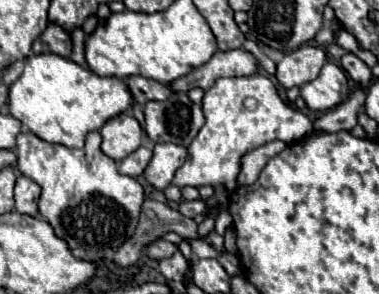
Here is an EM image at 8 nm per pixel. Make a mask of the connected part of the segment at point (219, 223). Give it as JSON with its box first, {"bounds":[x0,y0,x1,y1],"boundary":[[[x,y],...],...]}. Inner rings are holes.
{"bounds":[214,209,233,236],"boundary":[[[224,209],[222,210],[216,221],[215,221],[215,226],[214,226],[214,230],[217,231],[217,233],[219,233],[219,235],[224,236],[225,231],[228,227],[230,227],[233,221],[228,209]]]}

